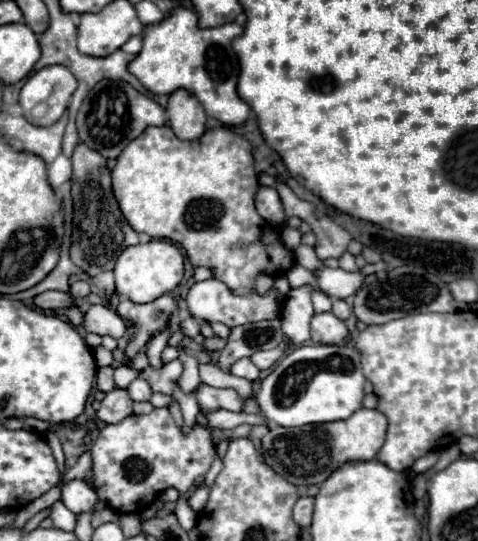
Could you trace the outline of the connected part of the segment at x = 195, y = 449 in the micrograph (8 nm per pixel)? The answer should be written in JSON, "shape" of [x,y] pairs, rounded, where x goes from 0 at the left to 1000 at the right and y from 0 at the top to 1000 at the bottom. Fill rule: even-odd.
{"shape":[[[347,752],[322,756],[310,767],[272,767],[268,774],[209,793],[201,819],[188,830],[197,852],[192,900],[243,948],[297,948],[351,900],[389,911],[427,893],[427,882],[448,852],[452,826],[439,793],[410,782],[385,800],[360,774]]]}

